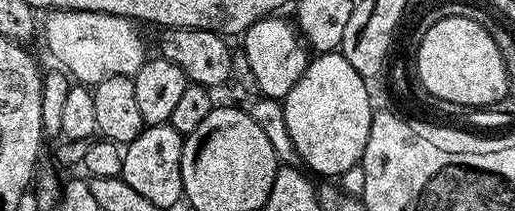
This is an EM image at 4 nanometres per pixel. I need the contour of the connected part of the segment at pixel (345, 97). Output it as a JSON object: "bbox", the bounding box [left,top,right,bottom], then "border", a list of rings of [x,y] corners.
{"bbox":[283,51,375,178],"border":[[[340,51],[322,52],[310,59],[299,82],[295,82],[295,86],[291,86],[291,90],[283,98],[291,142],[295,142],[300,163],[310,173],[318,172],[321,178],[339,178],[347,170],[360,165],[361,155],[367,146],[367,134],[371,134],[375,111],[375,105],[369,101],[369,88],[365,84],[368,84],[366,77],[361,76],[359,70],[355,70],[355,66],[351,66],[351,62],[347,62]]]}

